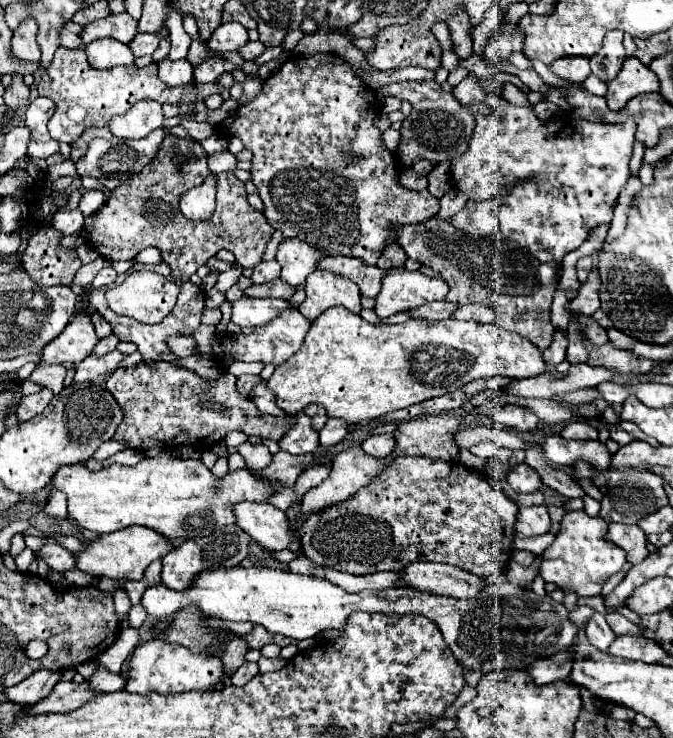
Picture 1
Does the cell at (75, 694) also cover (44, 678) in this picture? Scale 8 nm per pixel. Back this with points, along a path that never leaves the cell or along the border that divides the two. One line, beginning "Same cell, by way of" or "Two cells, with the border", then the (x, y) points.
Two cells, with the border (24, 706), (28, 704), (38, 703), (39, 701), (41, 701), (41, 699), (45, 699), (45, 697), (48, 697), (54, 691), (54, 688), (62, 681)

